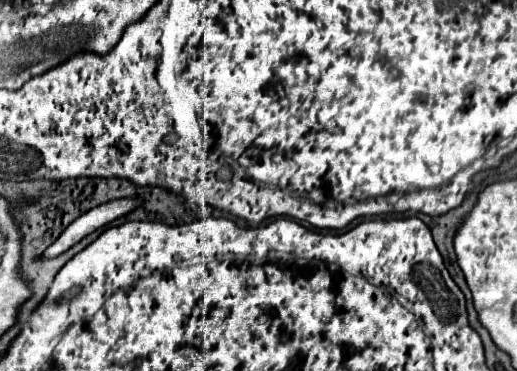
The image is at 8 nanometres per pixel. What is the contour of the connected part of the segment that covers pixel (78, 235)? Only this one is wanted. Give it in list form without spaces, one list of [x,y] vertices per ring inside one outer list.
[[[114,200],[108,204],[102,204],[98,208],[88,210],[86,214],[82,214],[80,218],[76,218],[62,236],[58,236],[58,240],[54,244],[50,244],[46,248],[46,258],[54,258],[60,256],[62,252],[66,252],[68,248],[72,248],[74,244],[78,244],[84,236],[92,234],[94,230],[110,224],[112,220],[126,216],[130,210],[134,210],[140,202],[138,200]]]

